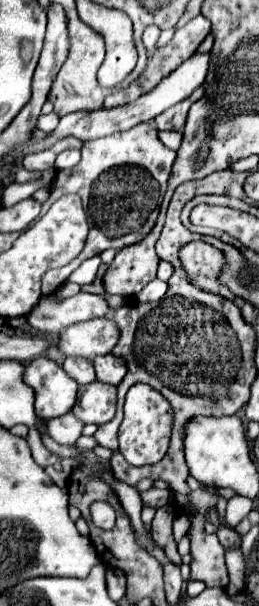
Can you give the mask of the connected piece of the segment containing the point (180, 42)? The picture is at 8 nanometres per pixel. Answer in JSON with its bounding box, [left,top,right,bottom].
[104,16,210,108]

